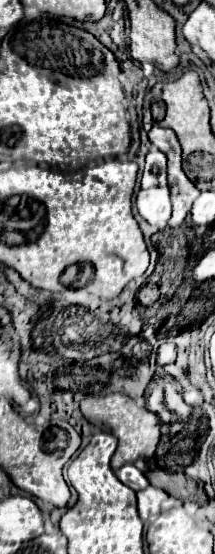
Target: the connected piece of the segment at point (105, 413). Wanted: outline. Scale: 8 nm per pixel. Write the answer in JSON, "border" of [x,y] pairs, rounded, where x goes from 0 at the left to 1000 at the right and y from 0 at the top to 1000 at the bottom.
{"border":[[[502,711],[502,715],[409,715],[372,726],[372,740],[409,762],[493,776],[549,791],[549,809],[521,823],[521,848],[633,830],[688,830],[716,823],[726,805],[744,798],[744,758],[716,744],[651,736],[605,715],[586,711]]]}

